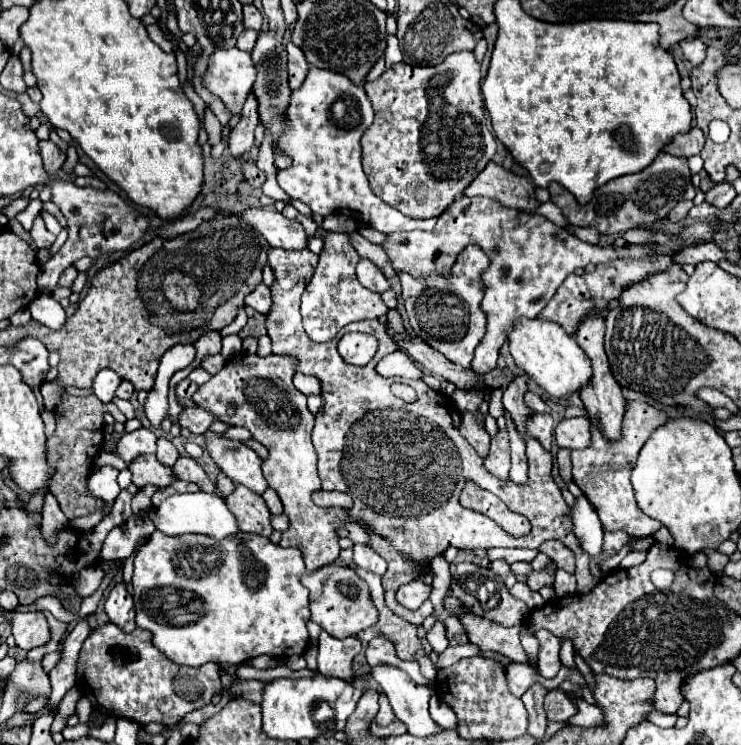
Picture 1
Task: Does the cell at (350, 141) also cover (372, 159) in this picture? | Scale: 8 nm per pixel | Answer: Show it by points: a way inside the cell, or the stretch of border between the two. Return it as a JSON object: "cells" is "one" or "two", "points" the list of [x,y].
{"cells":"two","points":[[363,86],[375,112],[374,121],[364,132],[360,142],[363,171],[368,177],[370,188],[382,202],[399,210],[403,215],[425,219]]}

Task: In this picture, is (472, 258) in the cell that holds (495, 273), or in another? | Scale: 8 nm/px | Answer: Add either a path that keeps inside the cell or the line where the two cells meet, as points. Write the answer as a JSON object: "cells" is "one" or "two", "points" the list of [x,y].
{"cells":"two","points":[[454,266],[458,256],[468,246],[479,246],[489,258],[488,267],[481,275],[484,289]]}

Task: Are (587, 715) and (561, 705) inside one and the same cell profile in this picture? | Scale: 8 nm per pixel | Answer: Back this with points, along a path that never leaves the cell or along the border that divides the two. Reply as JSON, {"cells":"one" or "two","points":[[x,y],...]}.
{"cells":"two","points":[[569,723],[569,719],[577,714],[577,705],[573,703],[573,699]]}

